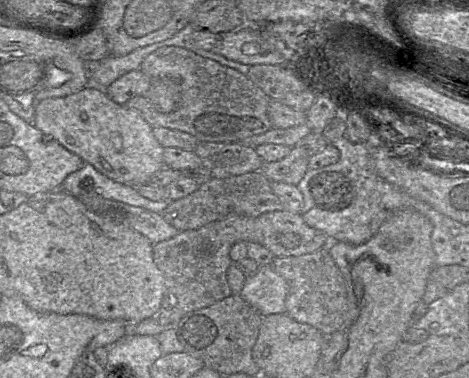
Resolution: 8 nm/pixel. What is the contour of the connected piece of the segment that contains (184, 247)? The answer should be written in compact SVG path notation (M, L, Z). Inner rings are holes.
M287 210L272 211L258 217L232 215L198 229L181 231L153 245L154 262L165 279L162 303L153 318L167 330L176 329L186 314L230 296L232 292L226 279L226 272L232 264L229 252L239 241L258 243L275 258L314 253L330 244L322 231L308 226L300 214Z

